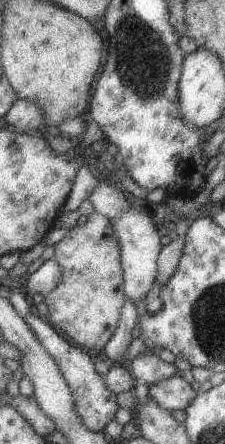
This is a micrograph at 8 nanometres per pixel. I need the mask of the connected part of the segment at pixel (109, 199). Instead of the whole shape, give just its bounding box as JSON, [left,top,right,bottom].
[87,181,131,219]

